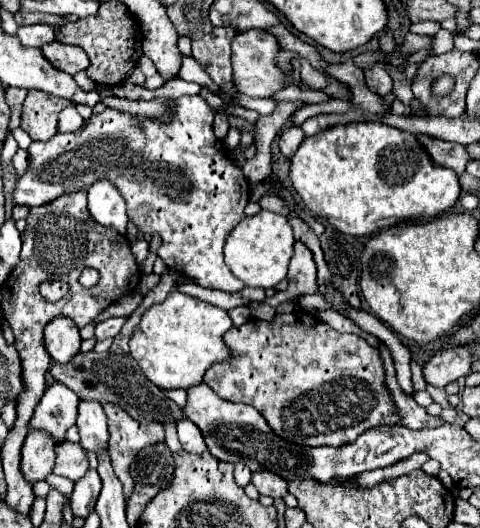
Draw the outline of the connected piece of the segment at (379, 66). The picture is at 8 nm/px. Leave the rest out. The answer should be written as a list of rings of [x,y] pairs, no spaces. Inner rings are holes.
[[[378,61],[372,67],[364,67],[364,81],[368,85],[368,89],[380,97],[388,95],[392,91],[392,79],[386,73],[386,61]]]

